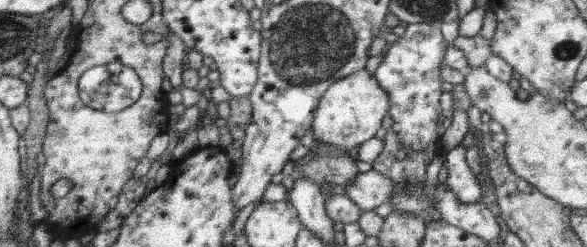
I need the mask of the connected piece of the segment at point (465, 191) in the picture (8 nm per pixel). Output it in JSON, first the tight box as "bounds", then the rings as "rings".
{"bounds":[443,144,483,203],"rings":[[[460,144],[443,153],[446,156],[444,167],[447,169],[447,189],[462,203],[480,202],[483,191],[475,173],[467,164],[465,147]]]}

